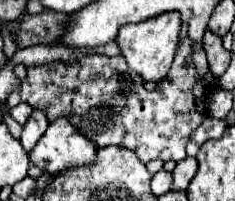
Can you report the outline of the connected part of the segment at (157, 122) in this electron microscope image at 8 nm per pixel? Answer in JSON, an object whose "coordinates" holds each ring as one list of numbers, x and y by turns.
{"coordinates":[[189,37,179,41,177,55,173,59,169,75,153,89,147,91,143,87,143,81,137,73,133,73,125,59,119,57,107,57,107,55,85,55,75,63,61,63,53,61,47,65,31,65,27,67,27,77,21,81,21,101,27,101,35,109,43,109,49,117,49,121,55,121,57,117,65,115,81,135,87,139,93,139,97,147,107,147,107,145,119,145,127,147,137,153,137,157,143,163,149,163,151,159,163,159,163,161,181,161,185,159,185,143,189,141,191,133,197,129,197,125,203,123,207,117,205,111,205,97,209,91,209,85,215,83,217,77,209,71,205,77,199,77,197,67,193,63,193,41]]}

